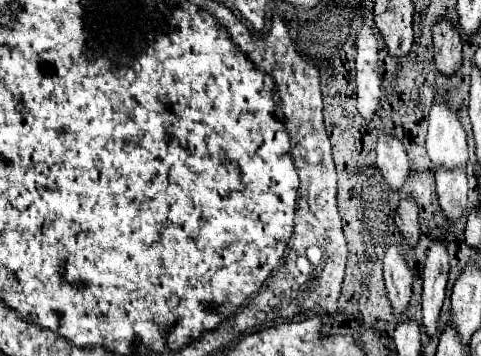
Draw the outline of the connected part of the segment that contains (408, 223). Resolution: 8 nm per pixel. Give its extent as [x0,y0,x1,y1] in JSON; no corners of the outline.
[394,198,420,246]

